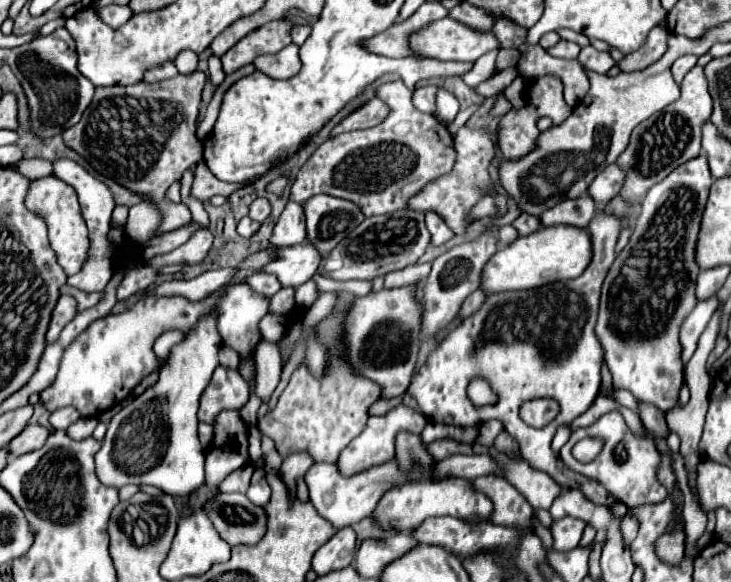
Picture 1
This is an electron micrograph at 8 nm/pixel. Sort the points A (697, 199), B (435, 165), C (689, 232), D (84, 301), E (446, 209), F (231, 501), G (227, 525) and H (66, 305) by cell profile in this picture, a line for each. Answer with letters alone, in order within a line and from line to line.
A C
B
D
E
F G
H

